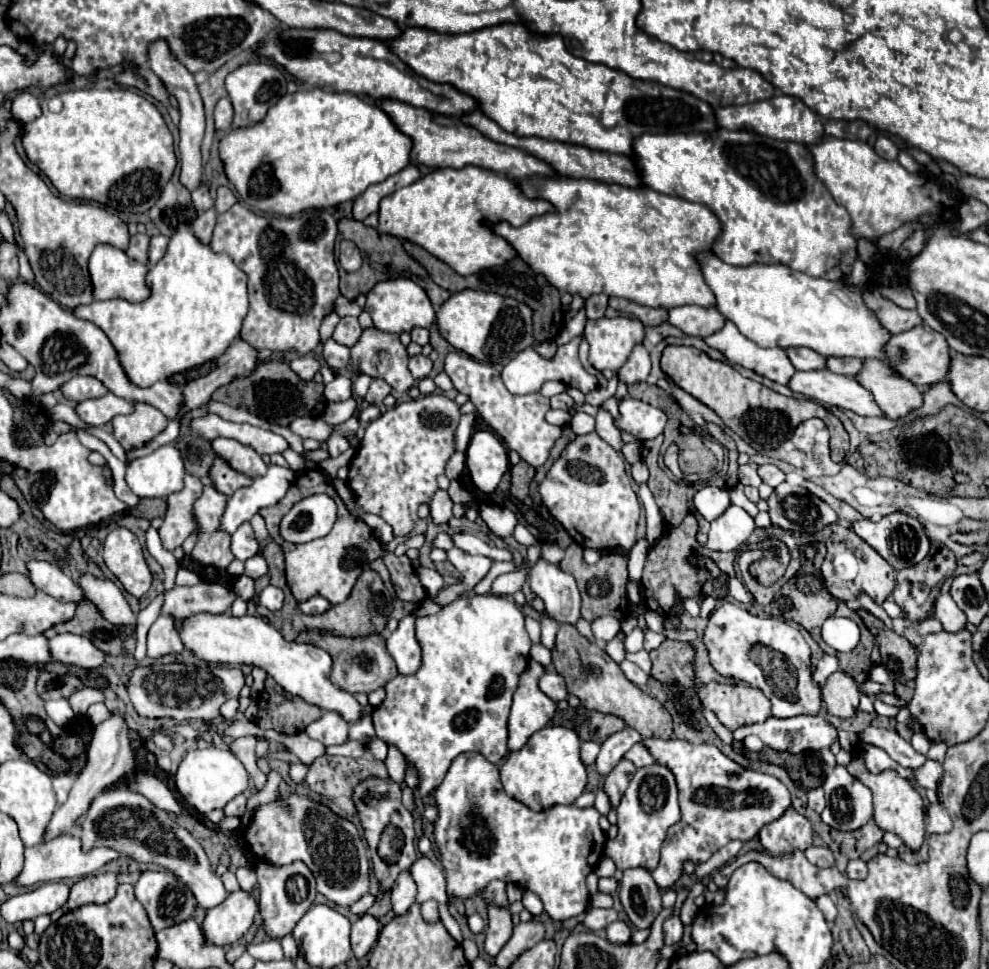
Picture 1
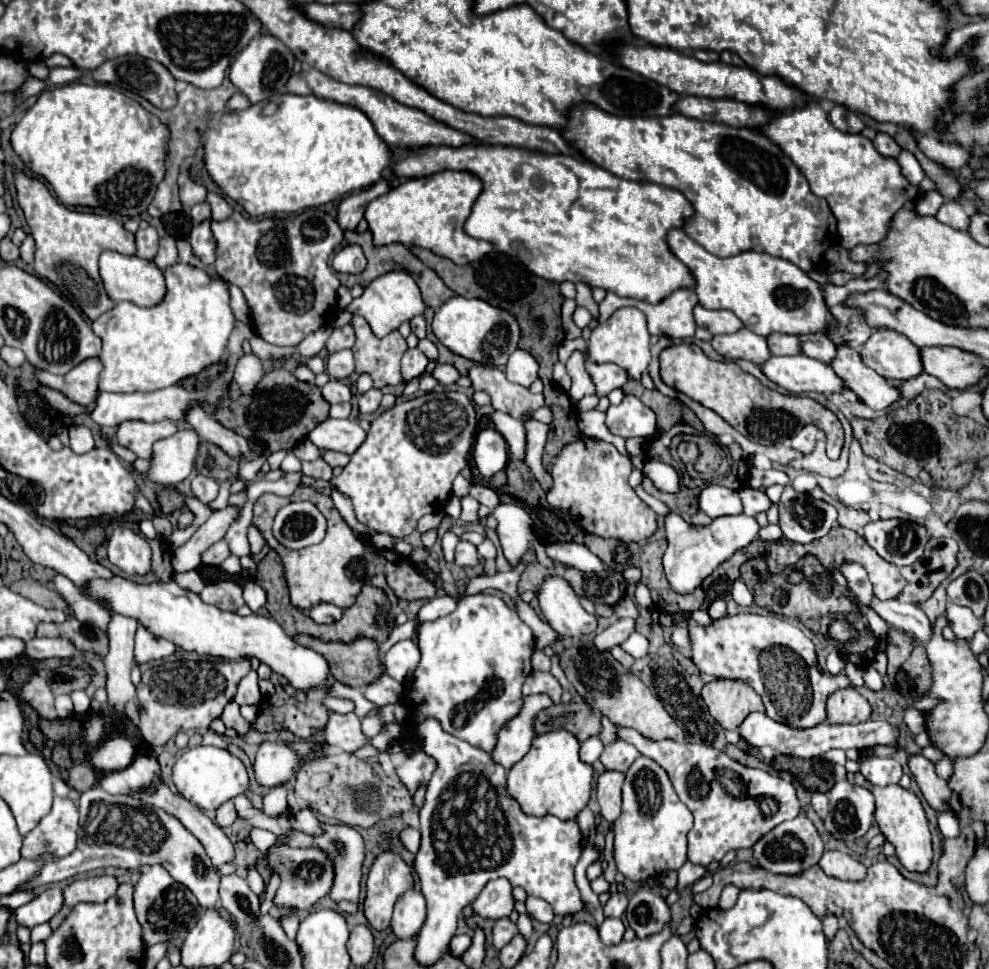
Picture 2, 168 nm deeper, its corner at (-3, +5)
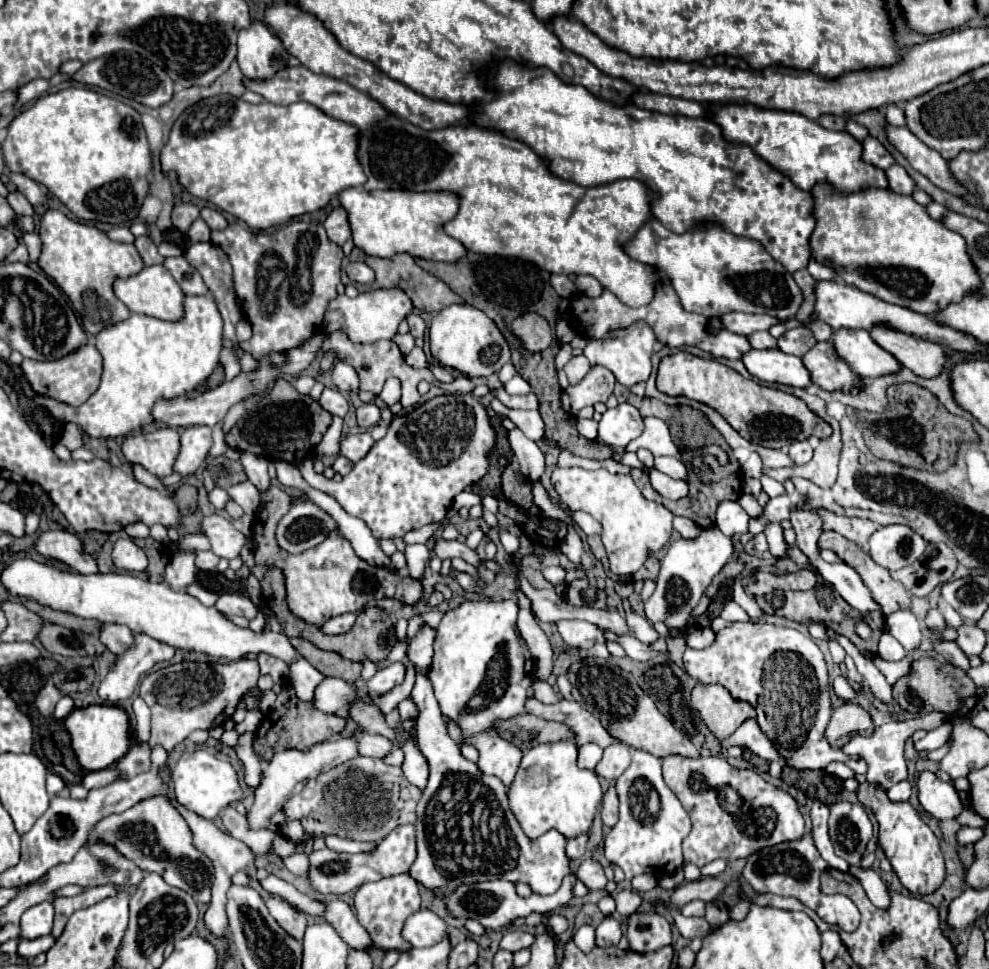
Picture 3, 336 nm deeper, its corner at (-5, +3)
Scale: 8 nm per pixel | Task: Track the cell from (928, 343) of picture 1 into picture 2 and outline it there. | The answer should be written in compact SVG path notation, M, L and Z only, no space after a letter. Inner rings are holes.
M872 330L860 354L862 362L886 380L908 380L922 372L920 348L894 330Z

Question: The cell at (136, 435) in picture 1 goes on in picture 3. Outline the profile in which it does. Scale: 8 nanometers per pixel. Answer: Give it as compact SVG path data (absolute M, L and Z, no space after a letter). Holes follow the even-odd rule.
M152 428L148 432L128 434L122 444L126 460L132 464L142 464L154 476L172 474L178 448L180 436L172 428Z

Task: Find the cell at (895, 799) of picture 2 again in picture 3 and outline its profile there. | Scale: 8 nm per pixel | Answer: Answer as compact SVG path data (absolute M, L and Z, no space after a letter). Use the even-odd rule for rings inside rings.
M862 782L858 786L856 796L860 804L874 812L880 826L880 846L892 862L892 868L898 874L900 882L914 894L932 894L942 884L946 870L942 852L938 848L938 838L928 828L928 824L922 822L910 802L892 802L882 788L876 788L868 782Z

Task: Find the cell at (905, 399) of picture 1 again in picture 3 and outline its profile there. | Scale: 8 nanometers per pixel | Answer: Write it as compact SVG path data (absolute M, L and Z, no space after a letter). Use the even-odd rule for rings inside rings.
M818 342L810 352L802 358L804 366L812 374L812 382L824 390L852 390L858 388L858 380L862 380L856 372L850 372L850 366L834 352L830 342Z

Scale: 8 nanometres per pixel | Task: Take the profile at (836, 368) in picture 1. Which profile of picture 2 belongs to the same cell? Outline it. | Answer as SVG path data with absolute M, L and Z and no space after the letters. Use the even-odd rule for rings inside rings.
M800 334L798 340L800 340L800 352L808 358L830 362L836 356L836 344L832 344L830 338L824 334Z

